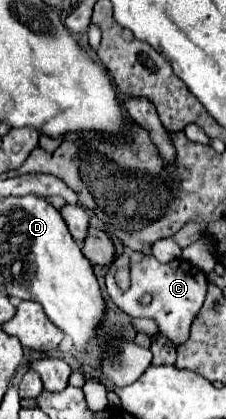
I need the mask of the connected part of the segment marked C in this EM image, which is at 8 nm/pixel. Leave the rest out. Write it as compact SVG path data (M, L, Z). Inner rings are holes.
M128 253L118 255L110 265L108 265L108 273L106 273L106 289L112 297L112 301L130 317L150 317L156 321L158 325L158 333L164 335L166 339L170 339L174 345L180 345L188 339L190 333L190 325L196 317L196 313L202 307L204 295L206 295L206 285L208 279L204 275L204 271L200 271L198 267L192 267L188 261L184 259L174 259L170 263L160 263L156 257L144 257L140 263L132 265L132 287L128 291L120 291L116 281L114 281L114 273L116 273L116 265L126 265ZM150 293L152 295L152 303L148 307L142 307L138 303L138 299Z

